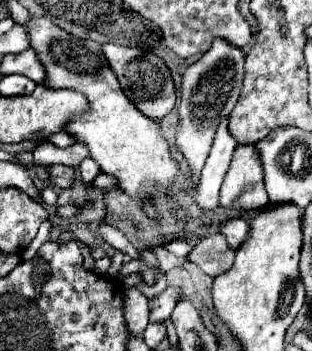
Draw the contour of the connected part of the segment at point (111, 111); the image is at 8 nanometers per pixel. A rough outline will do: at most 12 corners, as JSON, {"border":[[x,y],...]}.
{"border":[[31,16],[45,86],[89,110],[65,132],[125,194],[167,188],[177,162],[157,120],[121,92],[101,44]]}

